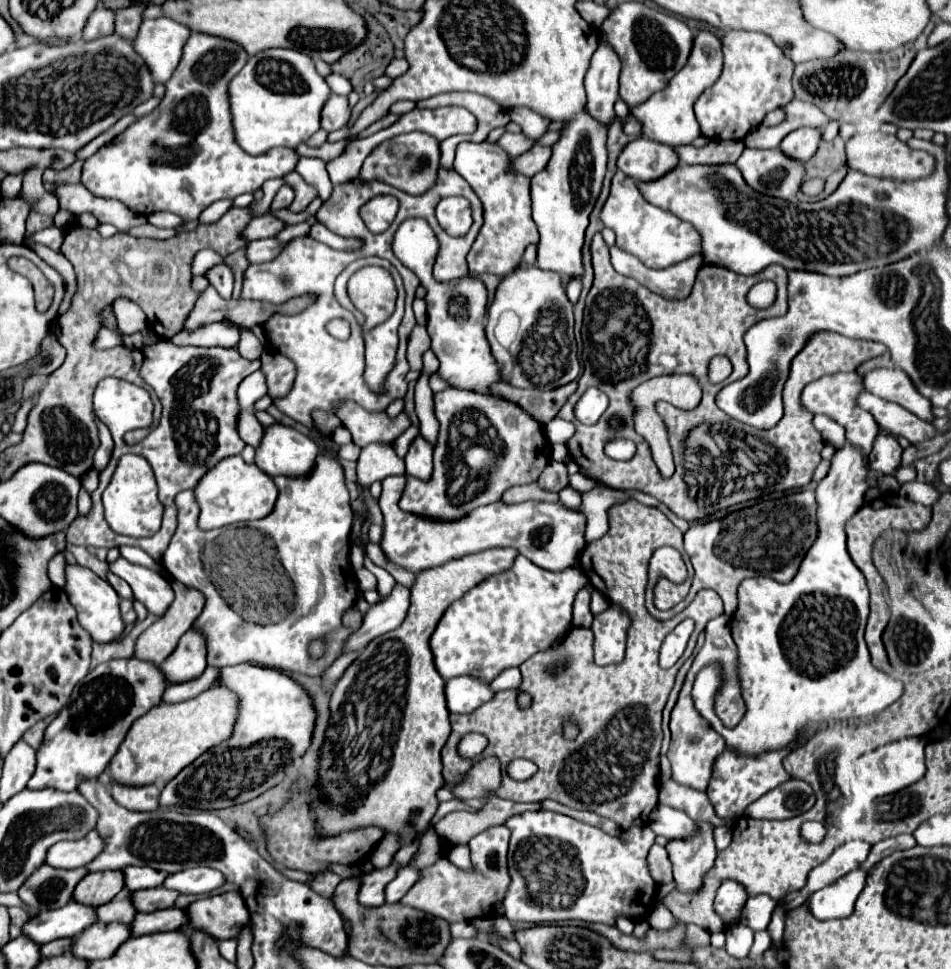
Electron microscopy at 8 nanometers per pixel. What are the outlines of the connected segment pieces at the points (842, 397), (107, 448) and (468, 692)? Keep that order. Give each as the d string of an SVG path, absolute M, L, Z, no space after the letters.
M834 373L834 375L824 375L818 381L812 381L810 385L804 387L802 391L802 405L808 413L812 415L826 415L830 419L834 419L836 423L840 423L846 431L846 439L860 449L860 453L864 455L866 467L868 467L868 455L872 449L872 441L878 433L878 425L874 421L874 417L856 407L856 399L860 397L860 393L864 393L864 381L858 373Z
M94 419L94 421L96 421L96 425L98 425L98 433L100 433L100 447L98 447L96 455L94 455L94 467L96 467L98 471L102 471L102 469L108 465L108 461L110 461L114 443L112 443L112 435L110 435L108 427L106 427L104 423L100 423L98 419Z
M456 677L446 683L446 705L450 713L472 713L476 707L492 699L488 683L474 677Z

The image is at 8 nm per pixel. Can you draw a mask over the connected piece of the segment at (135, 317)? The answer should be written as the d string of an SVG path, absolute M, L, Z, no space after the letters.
M116 299L113 303L113 309L116 318L118 318L118 325L121 324L121 321L119 320L127 319L126 325L123 325L124 329L121 329L126 334L132 334L134 333L134 331L138 331L138 329L144 329L144 327L148 325L148 323L146 323L146 315L144 315L144 311L140 309L140 305L136 305L136 303L131 301L130 299Z

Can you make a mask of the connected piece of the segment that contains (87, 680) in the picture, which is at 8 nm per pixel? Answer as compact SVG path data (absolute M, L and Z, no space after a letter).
M114 659L108 663L98 665L92 669L72 691L70 695L70 705L64 705L62 711L56 715L56 719L46 727L44 731L44 741L36 749L36 771L32 779L28 781L30 789L44 789L44 787L54 787L62 791L76 791L78 783L82 779L94 779L98 777L118 751L118 745L124 741L130 725L148 713L152 707L156 707L162 701L162 693L166 689L164 675L160 673L158 665L152 663L142 663L140 659Z

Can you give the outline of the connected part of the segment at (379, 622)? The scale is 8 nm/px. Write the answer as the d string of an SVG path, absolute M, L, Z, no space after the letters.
M396 585L384 601L376 603L366 611L360 629L356 629L354 635L348 637L348 643L344 643L342 653L360 651L374 637L396 629L404 621L408 605L410 605L410 591L402 585Z

